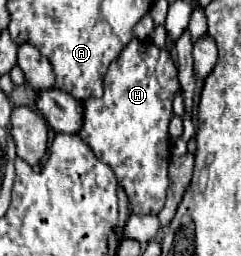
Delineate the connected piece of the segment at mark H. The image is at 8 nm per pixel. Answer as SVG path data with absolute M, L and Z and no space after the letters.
M131 39L123 53L109 65L103 77L103 97L83 103L83 127L79 137L87 141L95 157L111 165L123 187L131 213L157 215L167 197L169 165L169 121L173 117L173 97L181 91L177 65L171 49L157 47L153 41Z

